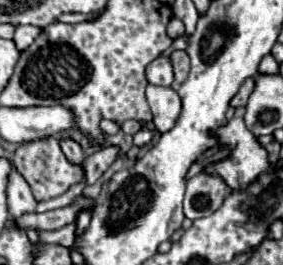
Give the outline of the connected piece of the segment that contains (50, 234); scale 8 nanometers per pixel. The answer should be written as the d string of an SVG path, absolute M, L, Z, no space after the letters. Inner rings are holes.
M76 222L66 225L64 228L55 231L43 231L36 229L39 241L42 243L50 243L63 245L71 249L76 237Z

